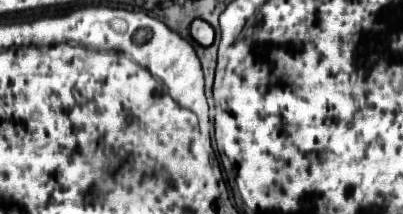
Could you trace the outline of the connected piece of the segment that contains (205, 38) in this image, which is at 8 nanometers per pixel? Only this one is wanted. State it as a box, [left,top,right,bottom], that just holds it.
[190,18,214,46]

